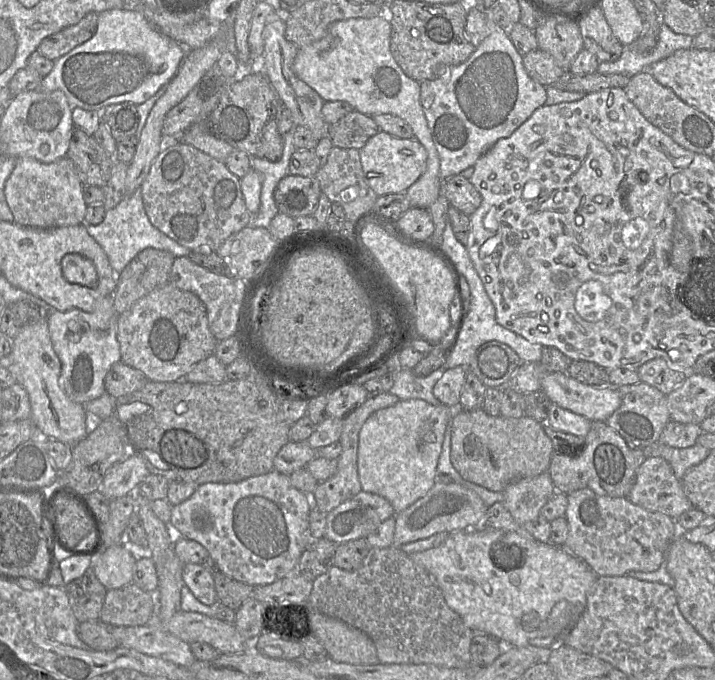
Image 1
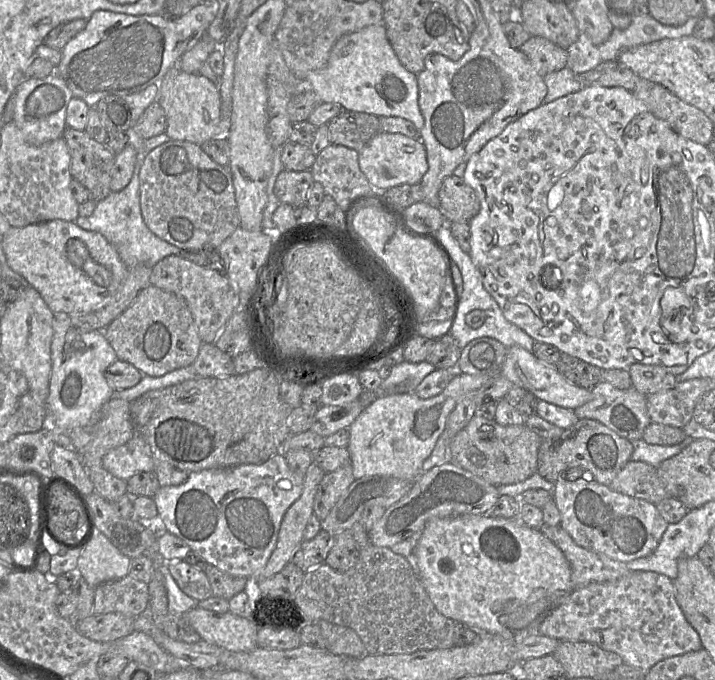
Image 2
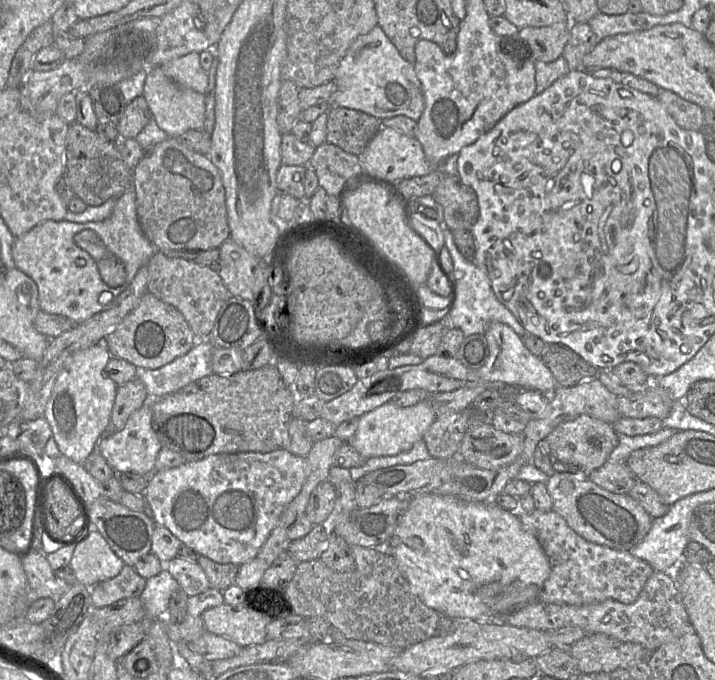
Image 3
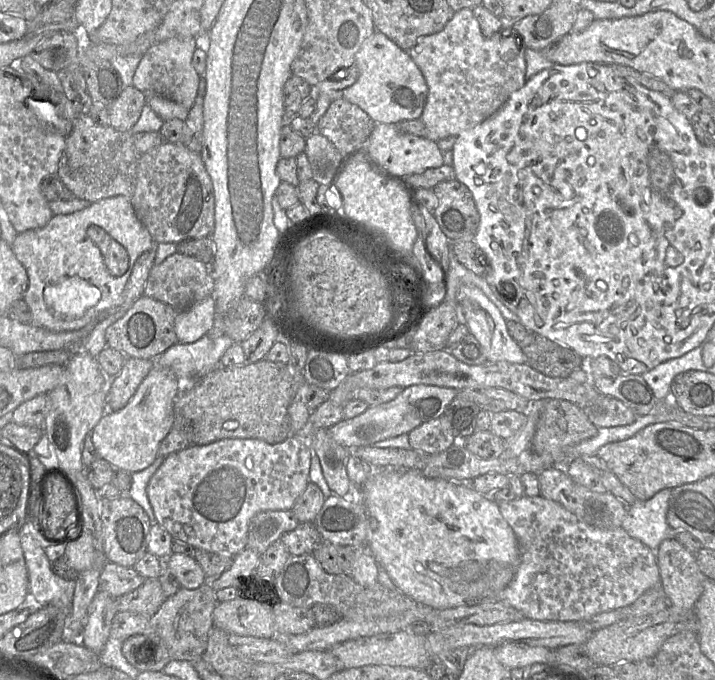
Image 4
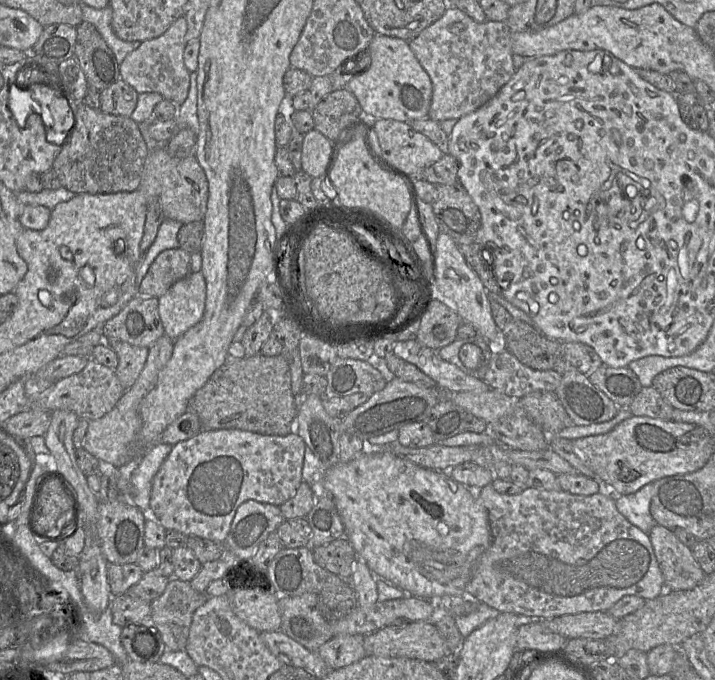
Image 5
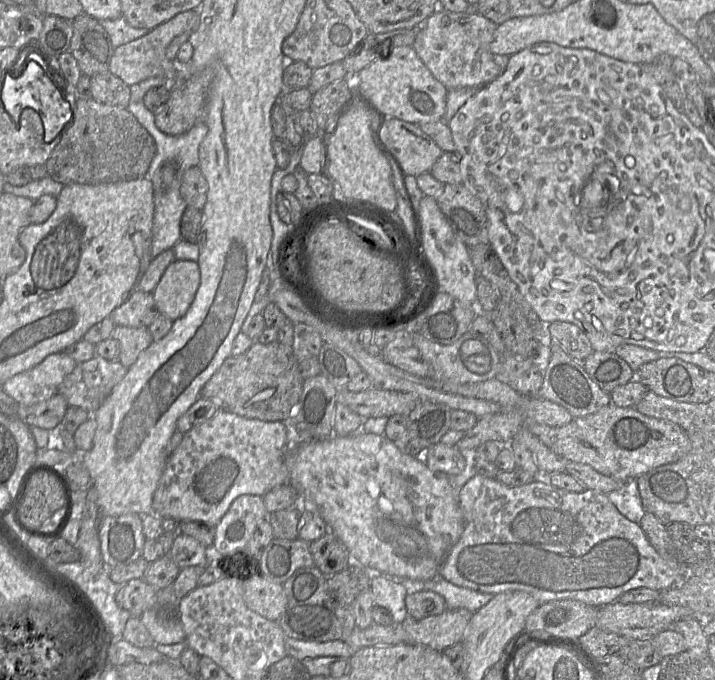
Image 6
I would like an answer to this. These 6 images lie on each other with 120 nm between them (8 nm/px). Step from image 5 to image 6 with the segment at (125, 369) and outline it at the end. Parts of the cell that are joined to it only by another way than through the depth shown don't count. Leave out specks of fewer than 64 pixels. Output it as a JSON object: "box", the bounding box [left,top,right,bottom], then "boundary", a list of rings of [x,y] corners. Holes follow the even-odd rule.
{"box":[111,326,153,369],"boundary":[[[116,326],[111,338],[119,342],[119,361],[127,369],[136,362],[140,353],[153,342],[149,328],[145,327]]]}

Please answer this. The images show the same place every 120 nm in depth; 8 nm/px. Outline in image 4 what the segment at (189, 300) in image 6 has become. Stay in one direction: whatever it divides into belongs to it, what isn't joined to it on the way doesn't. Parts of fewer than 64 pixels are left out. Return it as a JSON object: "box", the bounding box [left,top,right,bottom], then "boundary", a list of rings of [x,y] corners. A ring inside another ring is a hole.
{"box":[175,296,216,343],"boundary":[[[212,296],[178,311],[175,318],[178,343],[194,343],[207,335],[213,328],[215,313],[216,305]]]}

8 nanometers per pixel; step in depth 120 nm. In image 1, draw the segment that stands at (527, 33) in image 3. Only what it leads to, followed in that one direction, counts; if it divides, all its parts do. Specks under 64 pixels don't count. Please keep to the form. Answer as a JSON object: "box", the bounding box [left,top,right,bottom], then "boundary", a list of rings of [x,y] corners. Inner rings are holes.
{"box":[523,48,566,88],"boundary":[[[539,48],[523,56],[523,65],[528,75],[546,88],[554,85],[566,72],[550,54]]]}

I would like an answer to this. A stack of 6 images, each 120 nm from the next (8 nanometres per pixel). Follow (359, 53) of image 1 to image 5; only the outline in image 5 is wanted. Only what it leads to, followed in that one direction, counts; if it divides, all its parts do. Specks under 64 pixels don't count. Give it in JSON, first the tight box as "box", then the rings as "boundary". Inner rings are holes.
{"box":[345,34,433,122],"boundary":[[[375,34],[367,49],[371,56],[369,68],[353,76],[345,87],[357,98],[363,114],[367,116],[369,120],[393,119],[406,122],[427,118],[432,100],[433,86],[430,76],[412,52],[409,41]]]}

